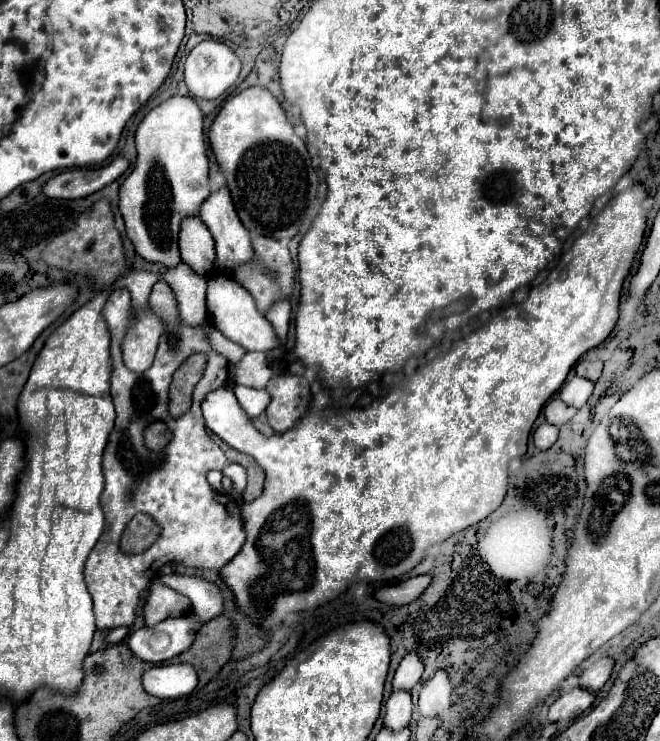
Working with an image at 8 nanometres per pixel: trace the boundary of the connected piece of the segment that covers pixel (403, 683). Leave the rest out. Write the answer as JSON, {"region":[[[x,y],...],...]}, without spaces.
{"region":[[[410,651],[400,661],[400,665],[396,669],[396,675],[394,675],[394,681],[392,681],[392,687],[410,691],[418,683],[418,679],[422,677],[422,671],[424,671],[424,663],[422,663],[420,655],[416,651]]]}

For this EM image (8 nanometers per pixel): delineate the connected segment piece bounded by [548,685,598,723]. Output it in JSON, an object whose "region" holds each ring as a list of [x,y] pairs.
{"region":[[[580,685],[572,687],[570,691],[566,691],[564,695],[560,695],[552,705],[550,705],[550,711],[548,711],[548,719],[552,723],[556,721],[564,721],[564,719],[576,719],[580,713],[584,713],[596,699],[598,693],[594,691],[588,691]]]}

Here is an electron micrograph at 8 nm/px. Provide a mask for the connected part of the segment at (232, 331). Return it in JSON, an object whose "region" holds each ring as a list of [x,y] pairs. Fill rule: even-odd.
{"region":[[[218,273],[208,279],[206,289],[206,309],[210,323],[230,341],[242,345],[246,351],[268,351],[278,345],[276,335],[272,333],[272,325],[264,319],[264,315],[256,309],[256,303],[248,289],[244,289],[238,281],[234,281],[230,275]]]}

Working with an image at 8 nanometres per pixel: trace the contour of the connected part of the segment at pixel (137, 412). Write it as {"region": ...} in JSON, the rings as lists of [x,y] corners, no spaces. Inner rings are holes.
{"region":[[[160,295],[158,303],[154,305],[156,311],[164,313],[164,321],[168,323],[166,335],[160,337],[160,351],[156,353],[156,359],[152,363],[150,369],[146,369],[142,375],[130,375],[130,371],[124,367],[122,363],[122,353],[120,353],[120,341],[122,341],[122,333],[112,333],[112,345],[110,345],[110,359],[112,359],[112,377],[110,377],[110,393],[112,393],[112,401],[116,407],[116,425],[108,437],[108,445],[104,449],[104,461],[102,461],[102,469],[104,469],[104,491],[100,495],[100,505],[104,509],[104,517],[106,517],[106,531],[102,533],[100,541],[94,545],[92,553],[88,555],[86,561],[86,569],[84,569],[84,577],[86,577],[86,585],[88,591],[94,599],[94,615],[96,615],[96,629],[98,631],[110,631],[114,627],[120,625],[132,625],[134,617],[136,617],[136,607],[140,605],[142,593],[144,589],[150,587],[150,583],[156,579],[158,571],[168,563],[175,561],[182,563],[187,567],[198,567],[198,569],[220,569],[224,567],[244,545],[244,529],[242,529],[242,521],[240,521],[240,505],[236,499],[226,497],[224,493],[216,493],[212,491],[212,487],[206,481],[206,473],[212,469],[224,469],[226,467],[226,457],[220,451],[220,447],[210,439],[210,435],[206,433],[204,427],[204,417],[200,411],[200,401],[204,399],[204,393],[198,393],[198,403],[194,403],[190,407],[188,413],[180,415],[180,417],[170,417],[168,413],[168,385],[172,381],[174,371],[182,365],[182,355],[194,355],[194,353],[202,353],[208,357],[208,369],[206,375],[210,373],[212,377],[206,377],[200,381],[202,389],[210,389],[210,385],[214,383],[214,389],[226,385],[226,361],[216,355],[210,345],[204,339],[202,329],[190,329],[178,323],[178,313],[176,313],[176,301],[174,295]],[[154,421],[164,421],[172,433],[170,443],[154,453],[148,451],[144,447],[144,427],[154,423]],[[136,513],[146,513],[150,515],[156,523],[162,523],[162,533],[160,537],[140,555],[126,555],[120,551],[120,535],[124,531],[124,527],[128,525],[128,521],[136,515]]]}

